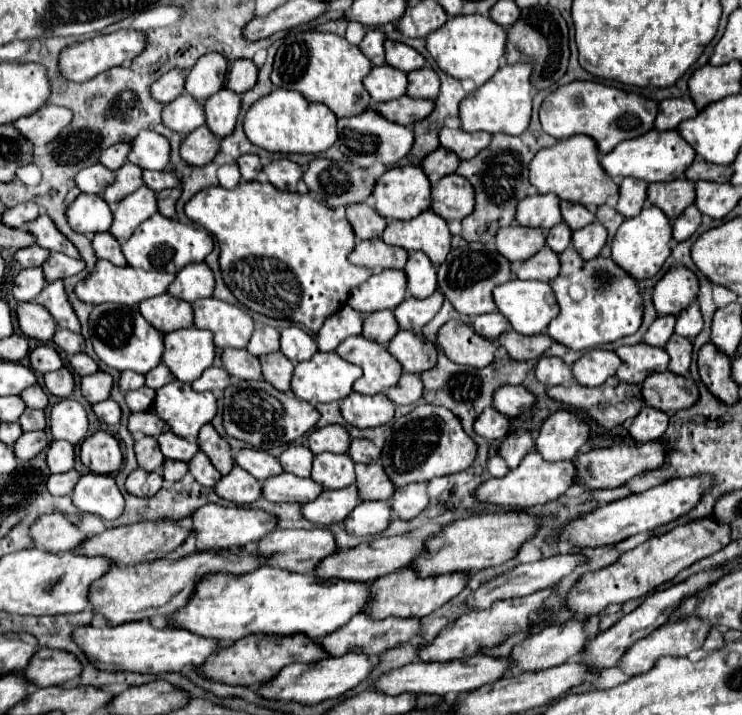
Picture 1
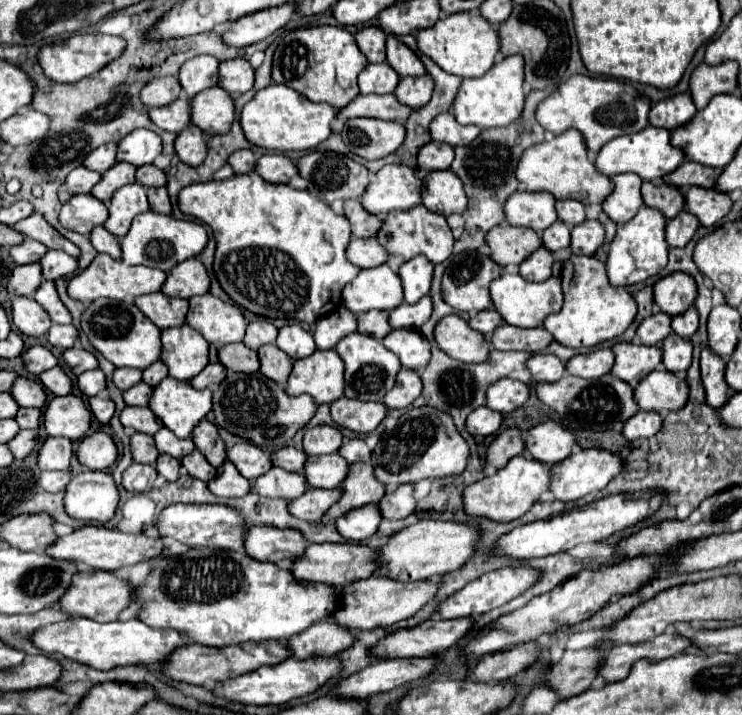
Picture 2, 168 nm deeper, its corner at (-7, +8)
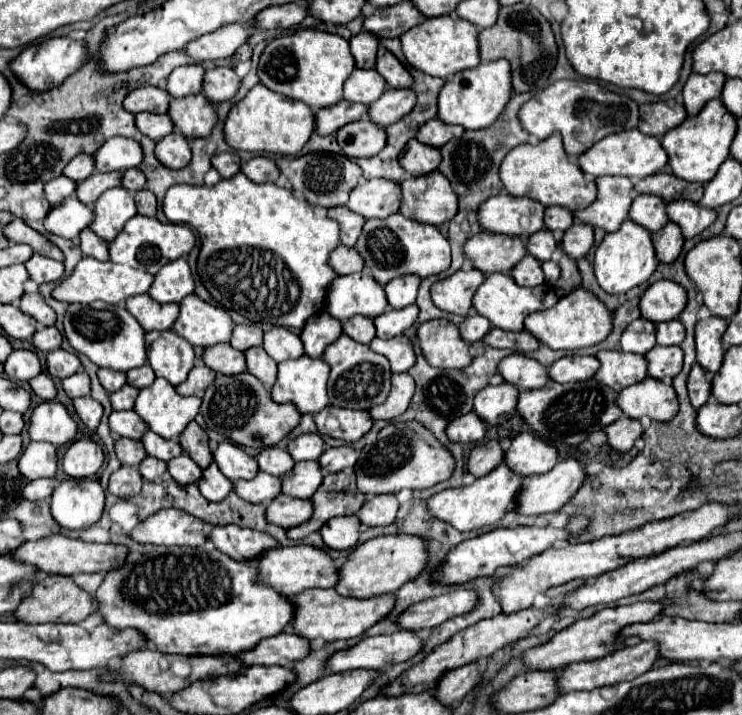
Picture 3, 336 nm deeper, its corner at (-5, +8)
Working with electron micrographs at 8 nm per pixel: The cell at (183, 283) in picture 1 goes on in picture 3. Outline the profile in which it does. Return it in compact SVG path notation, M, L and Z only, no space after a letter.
M180 257L156 273L148 295L158 303L180 303L190 293L194 293L194 277L188 261Z

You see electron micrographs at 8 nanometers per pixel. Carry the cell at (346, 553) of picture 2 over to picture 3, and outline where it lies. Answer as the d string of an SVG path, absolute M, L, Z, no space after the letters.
M292 545L292 547L270 549L268 553L264 553L264 557L260 557L258 569L260 569L260 577L264 577L264 581L268 581L274 589L280 589L280 593L284 593L286 597L294 597L310 587L326 589L336 585L340 579L340 569L336 567L334 559L324 549L312 547L312 545Z

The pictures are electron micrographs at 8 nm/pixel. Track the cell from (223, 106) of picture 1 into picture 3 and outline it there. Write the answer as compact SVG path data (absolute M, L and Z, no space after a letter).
M188 95L170 101L168 115L176 131L184 133L188 139L208 137L218 123L218 113L204 95Z

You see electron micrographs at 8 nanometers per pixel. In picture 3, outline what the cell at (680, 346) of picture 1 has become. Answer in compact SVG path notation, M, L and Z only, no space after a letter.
M656 345L646 353L648 359L648 375L662 379L662 381L670 381L676 377L676 373L680 373L682 363L684 363L684 353L678 345Z

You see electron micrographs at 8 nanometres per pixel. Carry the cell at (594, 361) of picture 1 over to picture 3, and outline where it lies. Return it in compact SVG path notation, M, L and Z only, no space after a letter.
M572 355L572 357L562 357L550 367L550 377L552 381L558 383L574 383L574 381L584 381L592 379L596 371L600 369L600 361L596 357L582 357L582 355Z

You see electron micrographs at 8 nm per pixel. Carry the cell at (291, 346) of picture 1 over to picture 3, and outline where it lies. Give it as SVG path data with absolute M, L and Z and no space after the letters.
M274 327L274 329L266 331L262 347L278 363L286 361L286 359L300 359L304 355L302 339L286 327Z

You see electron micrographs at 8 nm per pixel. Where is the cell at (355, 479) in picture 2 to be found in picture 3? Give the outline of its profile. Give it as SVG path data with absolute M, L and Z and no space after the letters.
M344 469L340 473L326 473L312 501L316 505L316 513L310 517L310 521L288 529L288 537L304 539L306 535L320 531L320 527L332 517L356 515L362 509L366 495L356 487L354 471Z

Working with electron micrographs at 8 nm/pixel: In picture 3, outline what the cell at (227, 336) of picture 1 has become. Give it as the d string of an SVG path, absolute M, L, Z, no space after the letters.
M188 295L180 303L180 317L174 323L174 331L188 339L192 345L210 347L228 343L232 337L234 321L222 305L210 305L198 295Z

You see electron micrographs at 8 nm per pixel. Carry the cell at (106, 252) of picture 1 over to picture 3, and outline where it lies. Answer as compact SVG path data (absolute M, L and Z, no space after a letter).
M84 229L80 233L80 247L86 257L94 257L98 261L108 261L108 257L110 257L108 243L104 239L100 239L92 229Z

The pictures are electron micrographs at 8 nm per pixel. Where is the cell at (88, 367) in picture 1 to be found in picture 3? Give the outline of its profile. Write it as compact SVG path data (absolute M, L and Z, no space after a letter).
M56 349L56 351L50 351L46 357L46 371L52 377L60 377L60 379L70 377L76 371L80 371L80 367L82 367L82 363L80 363L78 355L72 351Z

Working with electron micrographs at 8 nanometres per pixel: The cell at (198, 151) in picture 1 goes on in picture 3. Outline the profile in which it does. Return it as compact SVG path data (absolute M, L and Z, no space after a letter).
M172 131L156 143L156 157L170 169L182 169L190 163L192 149L180 131Z

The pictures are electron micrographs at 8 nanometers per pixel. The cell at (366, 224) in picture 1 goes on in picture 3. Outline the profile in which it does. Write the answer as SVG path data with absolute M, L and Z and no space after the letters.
M332 207L328 209L328 217L336 219L340 223L340 229L342 229L342 235L340 235L340 241L344 245L350 245L354 247L354 243L358 241L360 233L362 233L362 227L366 223L364 217L356 215L354 211L350 211L348 207Z

